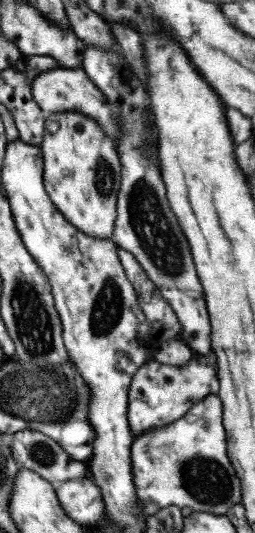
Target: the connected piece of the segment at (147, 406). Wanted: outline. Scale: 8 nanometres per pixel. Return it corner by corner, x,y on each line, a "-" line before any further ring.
193,354
181,367
160,363
156,358
146,360
134,372
127,390
126,421
132,437
174,423
206,395
217,394
218,389
217,375
207,356

